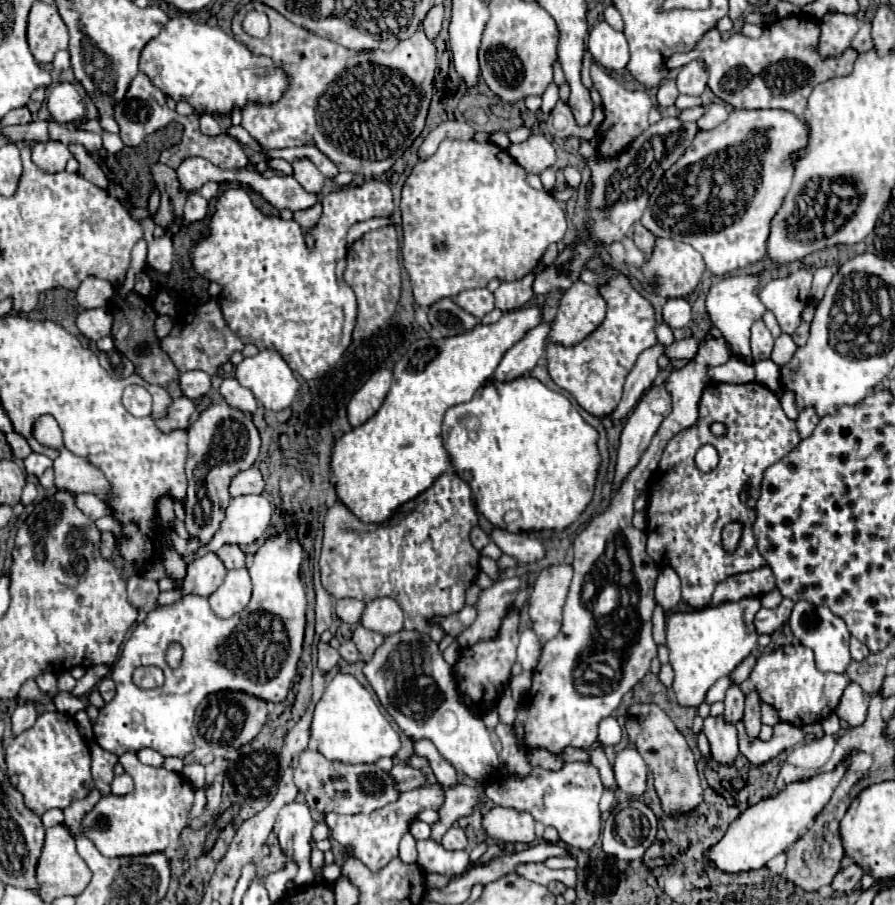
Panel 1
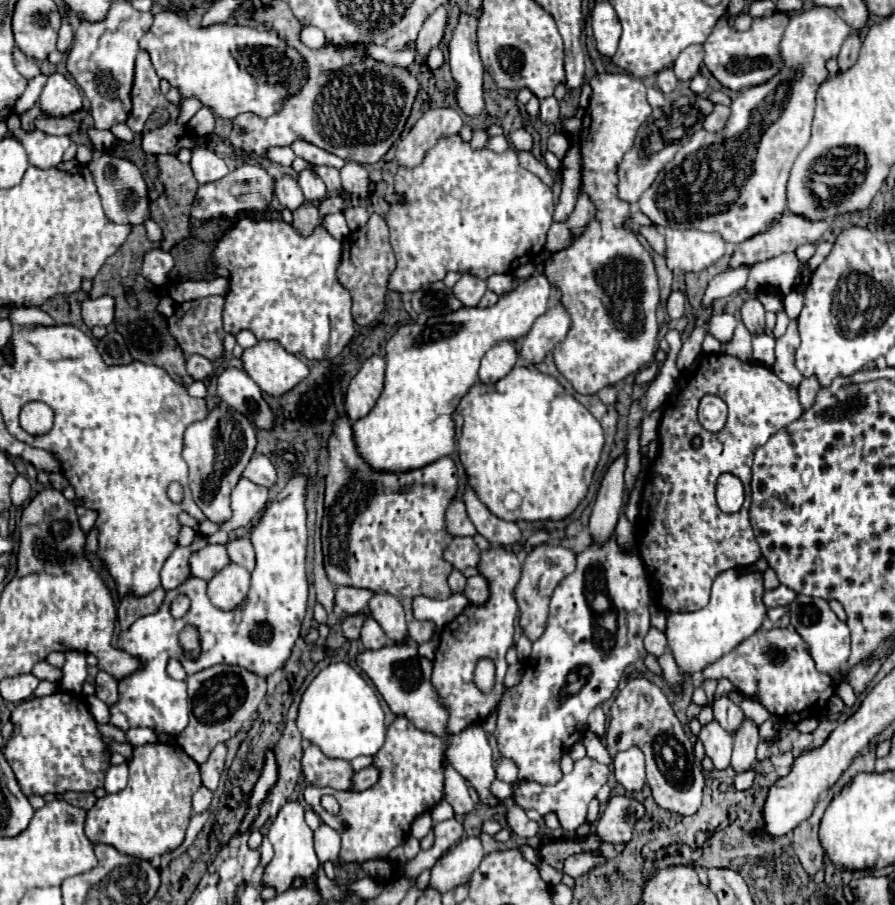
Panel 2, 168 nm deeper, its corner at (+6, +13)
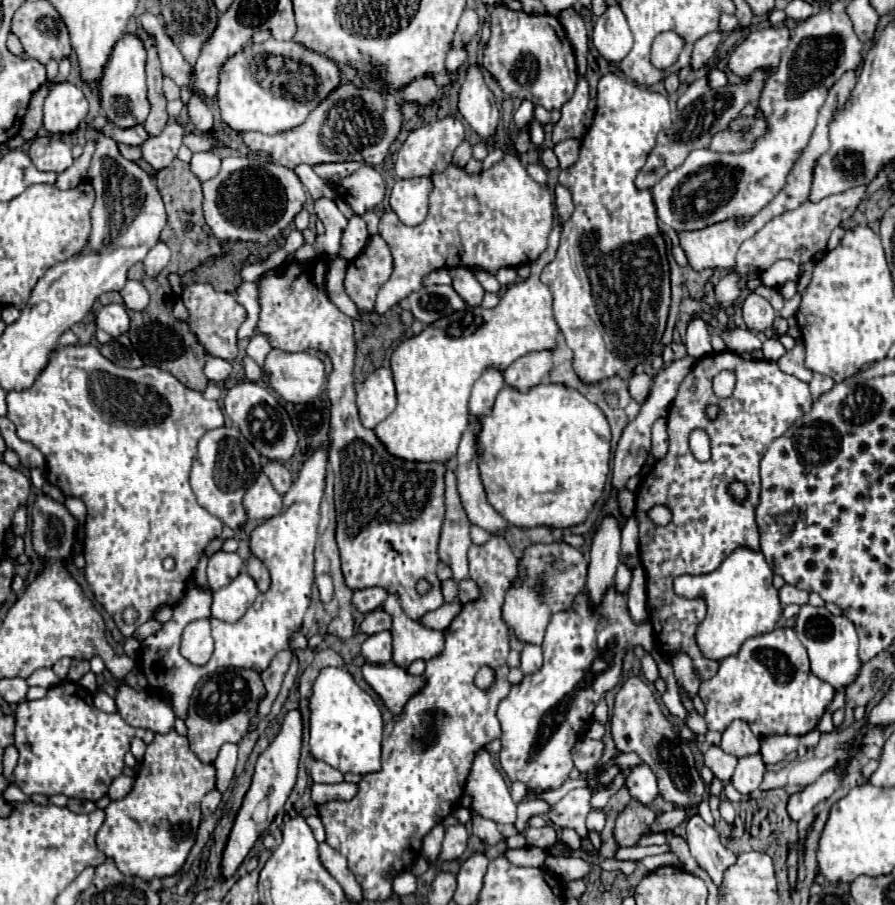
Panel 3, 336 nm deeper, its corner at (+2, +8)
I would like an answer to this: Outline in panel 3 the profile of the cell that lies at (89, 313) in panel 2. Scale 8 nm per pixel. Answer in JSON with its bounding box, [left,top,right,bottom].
[96,303,130,337]

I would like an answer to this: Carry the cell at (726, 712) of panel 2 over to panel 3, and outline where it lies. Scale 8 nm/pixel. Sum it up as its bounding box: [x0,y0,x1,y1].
[720,719,760,757]

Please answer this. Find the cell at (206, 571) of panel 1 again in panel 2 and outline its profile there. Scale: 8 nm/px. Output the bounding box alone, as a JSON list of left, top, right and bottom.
[190,544,230,580]

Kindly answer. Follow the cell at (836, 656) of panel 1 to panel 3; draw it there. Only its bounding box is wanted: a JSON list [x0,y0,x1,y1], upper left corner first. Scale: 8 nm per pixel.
[794,605,862,689]

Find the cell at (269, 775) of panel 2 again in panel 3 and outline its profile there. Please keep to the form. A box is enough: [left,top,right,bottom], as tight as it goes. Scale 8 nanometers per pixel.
[220,709,302,879]

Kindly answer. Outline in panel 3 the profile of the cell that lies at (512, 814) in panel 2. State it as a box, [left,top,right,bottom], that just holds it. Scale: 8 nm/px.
[524,825,558,849]

